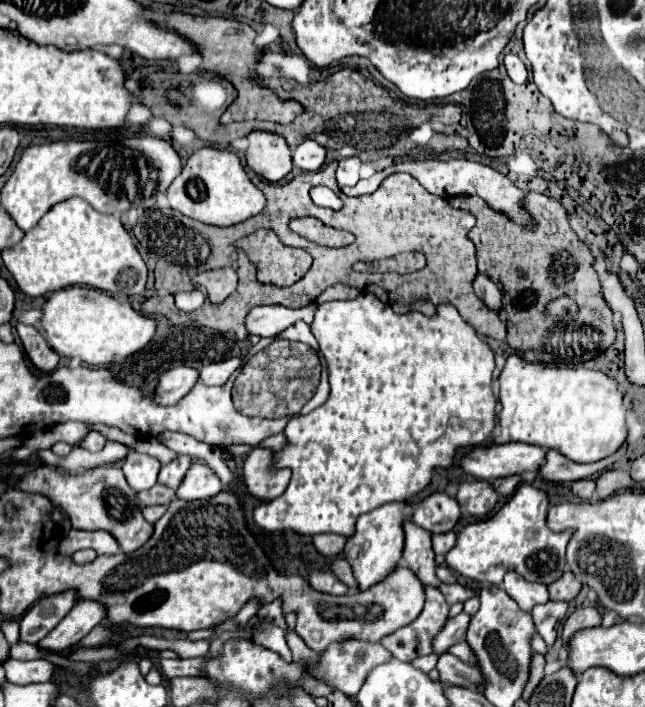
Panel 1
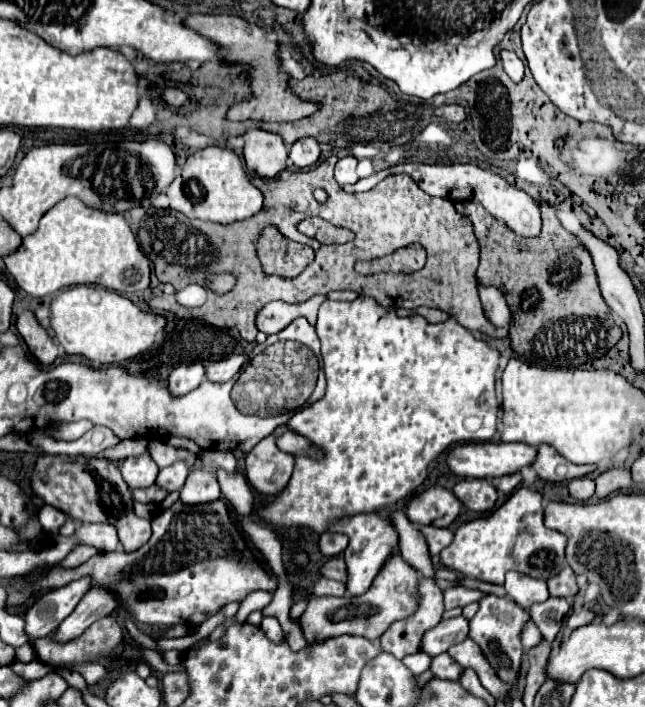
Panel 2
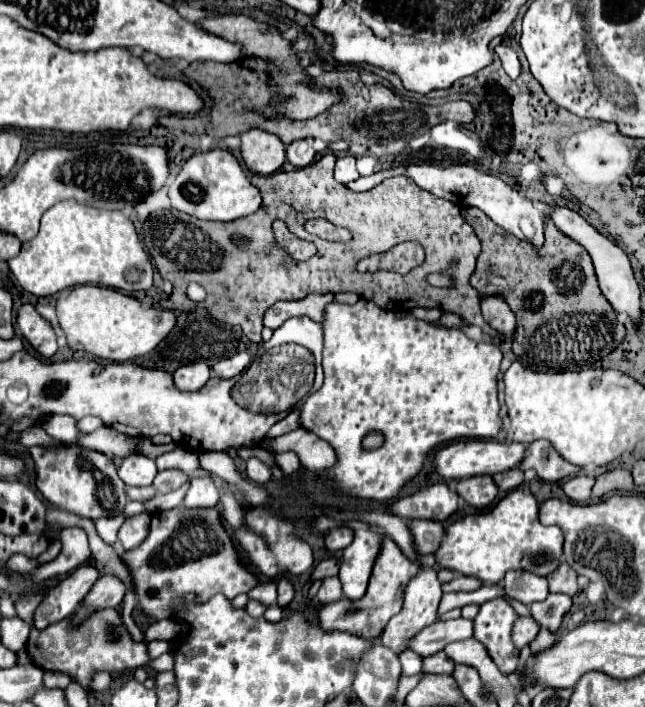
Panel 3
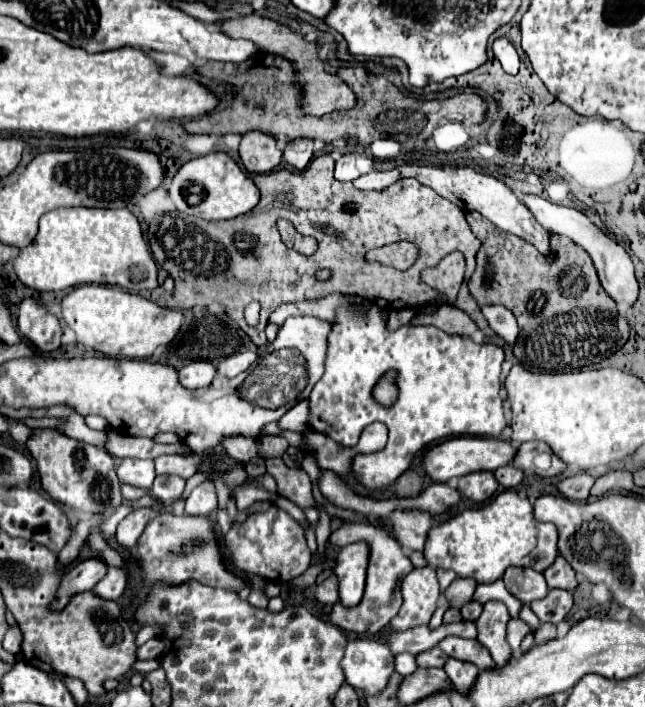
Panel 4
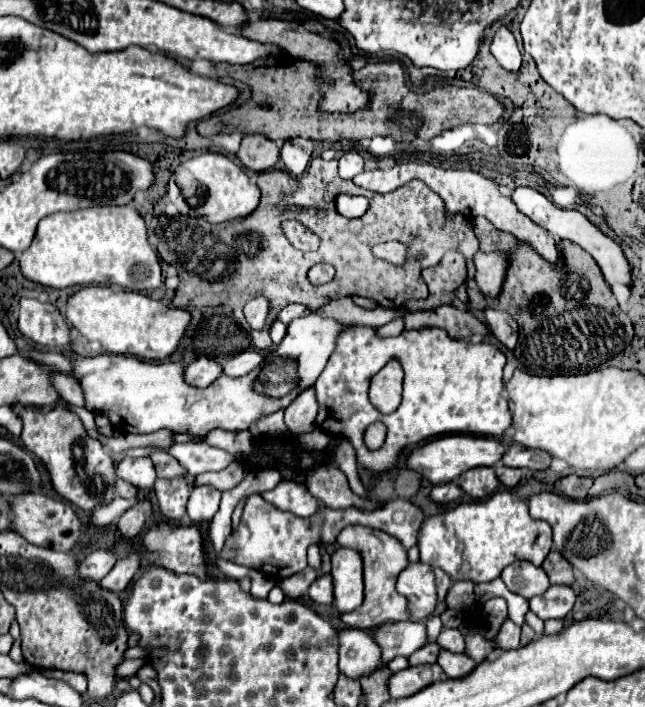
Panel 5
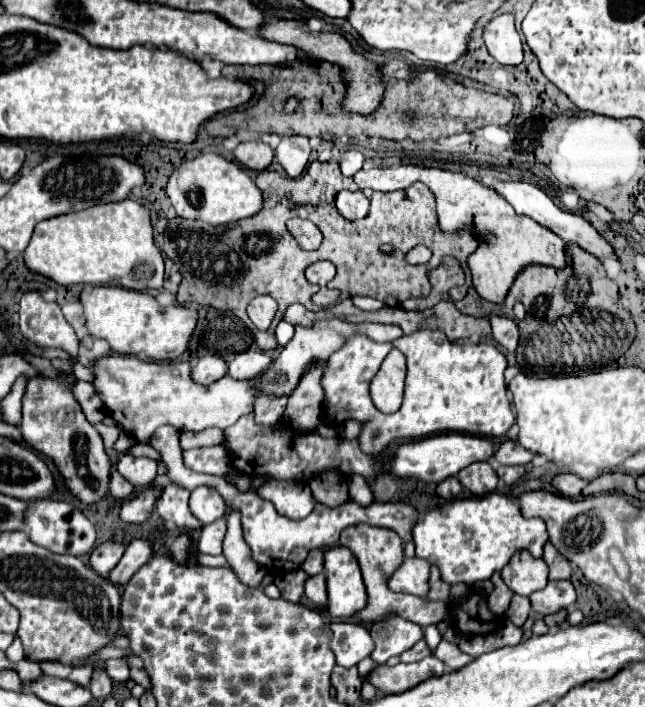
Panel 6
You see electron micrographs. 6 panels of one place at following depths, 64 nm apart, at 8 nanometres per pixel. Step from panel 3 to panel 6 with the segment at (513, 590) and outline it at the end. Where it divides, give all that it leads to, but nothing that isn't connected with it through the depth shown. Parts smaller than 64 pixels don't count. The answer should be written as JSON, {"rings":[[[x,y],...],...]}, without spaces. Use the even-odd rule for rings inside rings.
{"rings":[[[520,552],[502,568],[500,576],[512,592],[530,596],[548,584],[548,566],[544,560],[536,560],[528,556],[528,552]]]}

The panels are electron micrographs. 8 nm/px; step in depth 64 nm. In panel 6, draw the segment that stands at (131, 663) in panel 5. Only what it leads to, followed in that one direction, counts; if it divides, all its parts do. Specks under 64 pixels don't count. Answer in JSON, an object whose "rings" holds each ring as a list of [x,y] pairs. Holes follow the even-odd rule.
{"rings":[[[108,659],[108,674],[113,682],[126,683],[130,680],[130,666],[124,659]]]}

